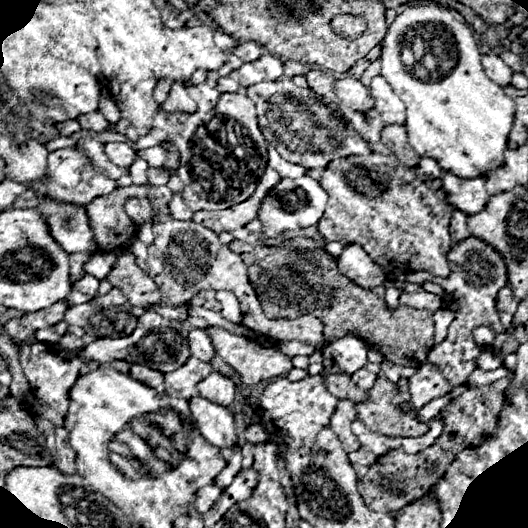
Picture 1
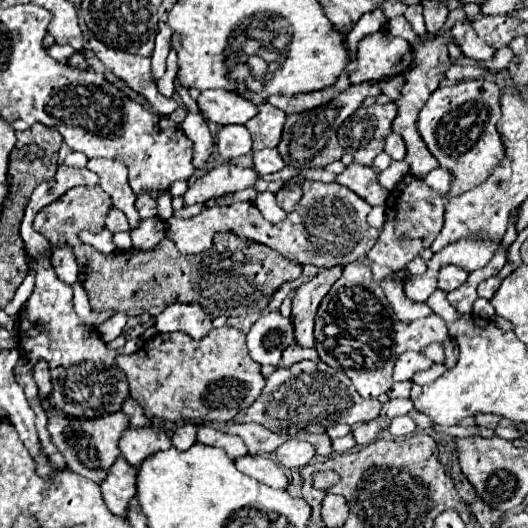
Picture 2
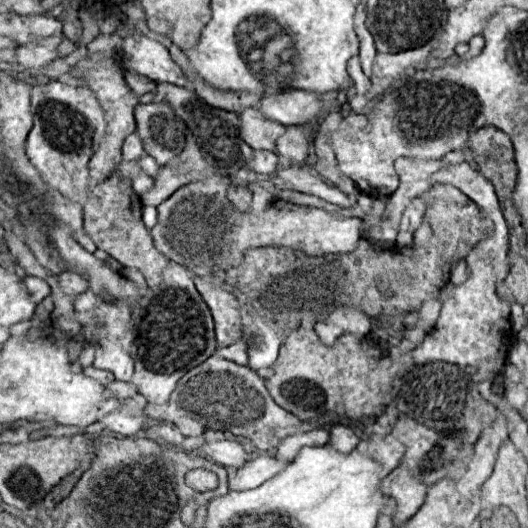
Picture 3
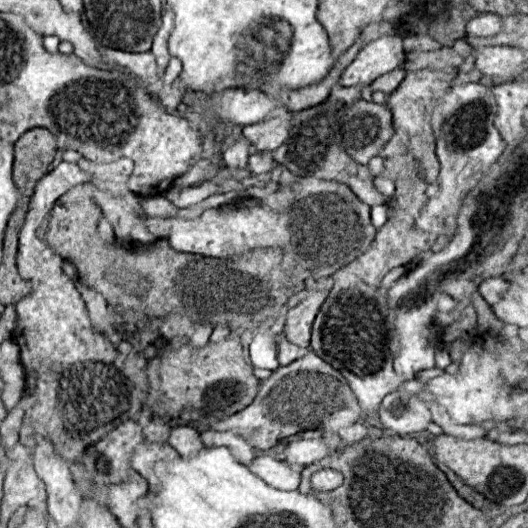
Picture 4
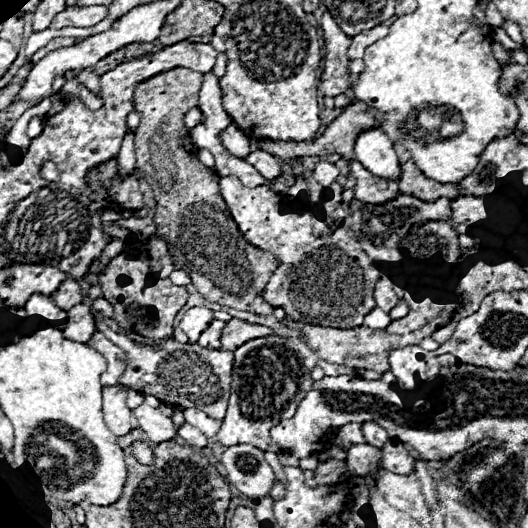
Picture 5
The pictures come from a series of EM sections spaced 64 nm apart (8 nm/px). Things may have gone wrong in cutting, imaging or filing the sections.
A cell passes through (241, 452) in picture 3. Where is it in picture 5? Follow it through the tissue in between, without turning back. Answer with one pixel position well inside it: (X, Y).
(158, 427)

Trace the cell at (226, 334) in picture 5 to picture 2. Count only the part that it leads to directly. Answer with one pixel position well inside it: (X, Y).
(306, 302)

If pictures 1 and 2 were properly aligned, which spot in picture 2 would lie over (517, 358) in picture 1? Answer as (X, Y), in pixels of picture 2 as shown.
(2, 330)

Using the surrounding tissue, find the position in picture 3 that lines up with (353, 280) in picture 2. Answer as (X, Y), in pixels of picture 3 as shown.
(174, 280)

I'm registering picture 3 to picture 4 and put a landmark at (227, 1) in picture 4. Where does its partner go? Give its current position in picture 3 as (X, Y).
(300, 1)

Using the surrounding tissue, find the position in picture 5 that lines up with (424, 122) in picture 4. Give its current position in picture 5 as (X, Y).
(476, 292)

